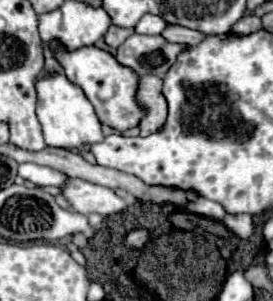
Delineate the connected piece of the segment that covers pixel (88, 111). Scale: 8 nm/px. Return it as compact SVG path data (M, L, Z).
M60 74L56 78L42 76L36 82L36 92L38 92L36 114L42 124L42 134L44 134L46 146L64 148L64 150L76 148L78 152L90 152L92 144L104 140L102 126L92 110L92 104L88 102L88 98L84 96L84 92L78 86L68 82L68 78L64 74Z

